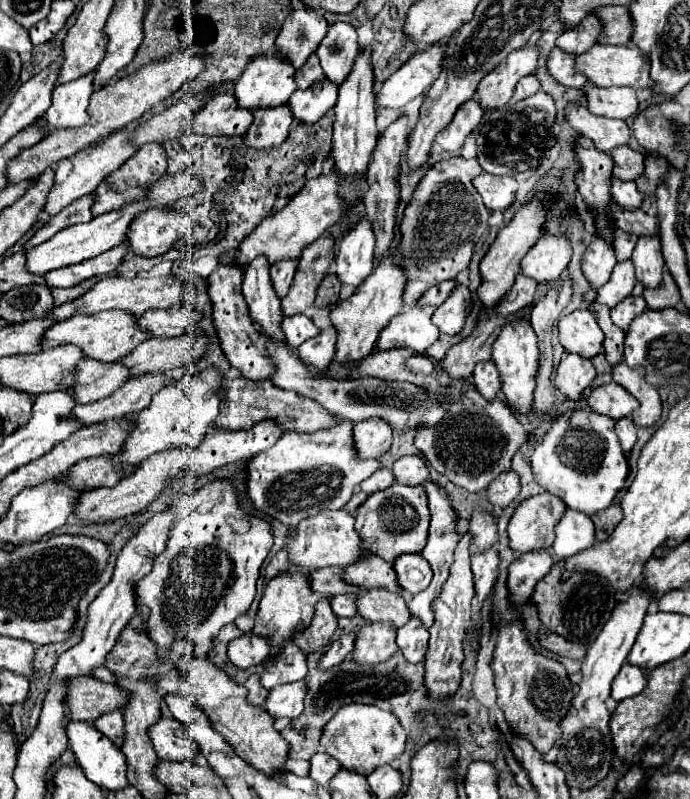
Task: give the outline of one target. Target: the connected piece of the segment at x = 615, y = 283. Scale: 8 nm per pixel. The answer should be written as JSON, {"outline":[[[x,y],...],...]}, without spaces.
{"outline":[[[627,260],[627,262],[617,264],[613,268],[613,274],[611,274],[609,282],[599,288],[597,302],[613,308],[619,300],[623,300],[625,296],[631,294],[635,282],[637,282],[637,278],[635,278],[635,270],[633,270],[633,262]]]}

